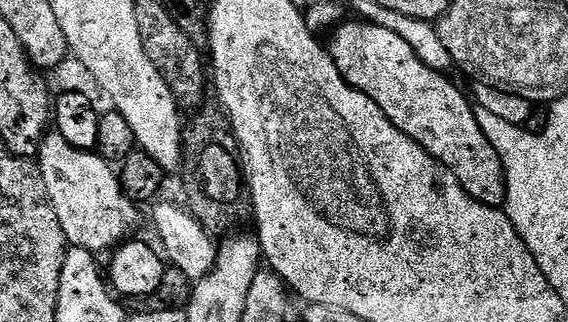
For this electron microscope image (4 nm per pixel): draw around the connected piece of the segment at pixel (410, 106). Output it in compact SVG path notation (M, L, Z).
M356 21L357 23L342 22L332 32L333 40L327 43L327 50L339 73L356 91L362 91L394 125L411 141L415 141L433 159L441 163L448 171L457 178L461 188L475 201L479 201L488 207L504 208L505 206L505 170L501 164L499 153L495 153L495 145L483 137L483 129L479 129L477 112L470 96L465 95L452 83L448 74L431 69L391 29L383 29L379 25L368 21Z

